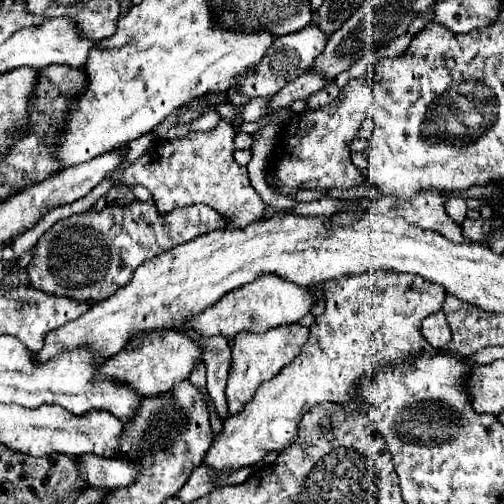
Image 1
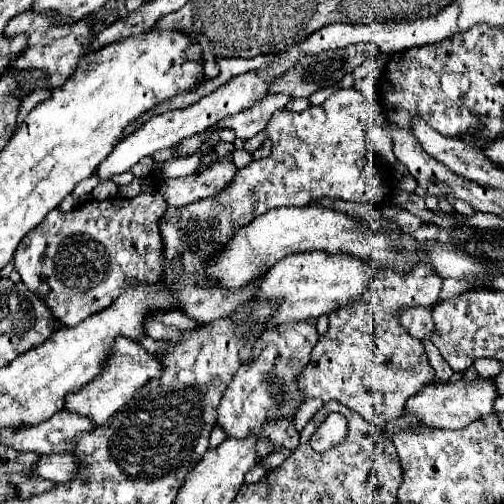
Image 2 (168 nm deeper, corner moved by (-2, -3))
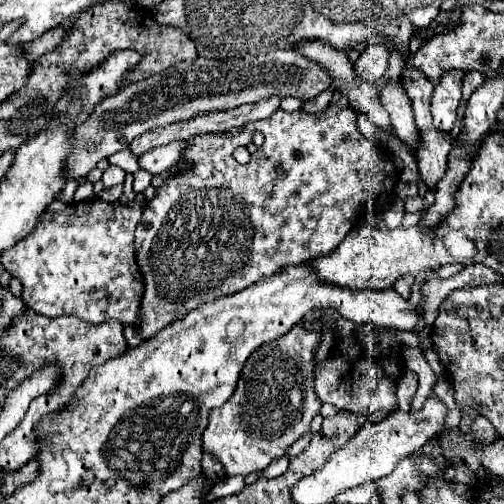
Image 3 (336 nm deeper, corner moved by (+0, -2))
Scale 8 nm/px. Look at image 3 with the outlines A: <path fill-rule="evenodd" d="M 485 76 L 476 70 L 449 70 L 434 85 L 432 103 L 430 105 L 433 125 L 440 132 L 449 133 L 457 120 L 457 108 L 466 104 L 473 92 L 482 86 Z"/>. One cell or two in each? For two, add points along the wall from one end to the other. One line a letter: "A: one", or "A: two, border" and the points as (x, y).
A: two, border (468, 71), (462, 77), (460, 102)

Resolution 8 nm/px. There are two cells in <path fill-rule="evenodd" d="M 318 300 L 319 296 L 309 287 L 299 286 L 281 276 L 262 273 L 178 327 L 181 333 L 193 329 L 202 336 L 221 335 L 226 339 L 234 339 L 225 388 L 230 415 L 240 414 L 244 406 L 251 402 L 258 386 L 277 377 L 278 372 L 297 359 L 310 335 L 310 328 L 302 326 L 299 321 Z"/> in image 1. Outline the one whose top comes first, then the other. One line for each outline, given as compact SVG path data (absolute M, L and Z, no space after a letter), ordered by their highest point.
M262 273L255 280L222 296L216 304L182 324L177 330L184 333L193 329L202 336L221 335L226 339L235 339L235 336L244 332L261 335L271 328L299 323L318 300L319 296L309 287L299 286L281 276Z
M294 323L271 328L261 335L244 332L235 336L231 351L228 380L225 388L226 404L230 415L240 414L244 406L251 402L257 387L274 377L300 355L309 339L310 328Z

